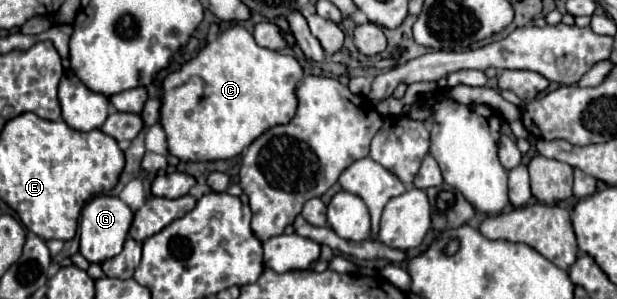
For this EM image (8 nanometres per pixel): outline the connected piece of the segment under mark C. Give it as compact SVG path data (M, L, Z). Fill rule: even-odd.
M240 24L226 28L216 40L206 46L192 60L184 62L180 70L168 74L162 82L160 124L168 138L168 152L180 160L226 160L238 156L262 132L276 124L286 124L296 112L294 88L302 80L302 66L296 58L280 54L256 44L254 36Z

